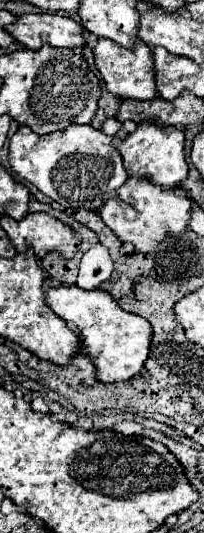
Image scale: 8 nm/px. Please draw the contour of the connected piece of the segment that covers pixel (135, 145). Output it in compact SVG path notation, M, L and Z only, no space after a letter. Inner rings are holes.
M141 122L135 132L127 134L125 140L115 140L115 148L123 156L123 166L133 178L149 178L163 188L177 188L183 178L187 178L187 162L183 150L183 132L175 126L155 126L151 122Z

